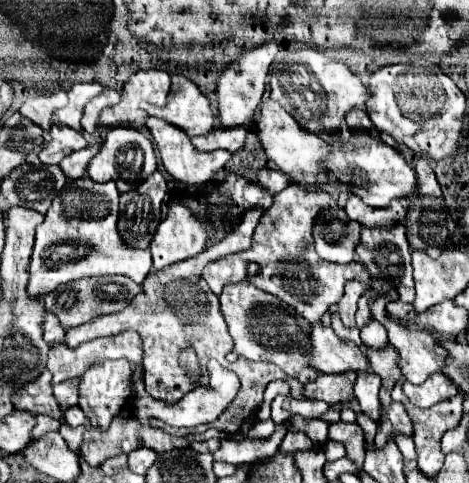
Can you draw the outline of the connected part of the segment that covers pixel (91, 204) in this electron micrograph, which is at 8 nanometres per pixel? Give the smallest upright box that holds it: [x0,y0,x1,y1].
[26,176,152,298]

